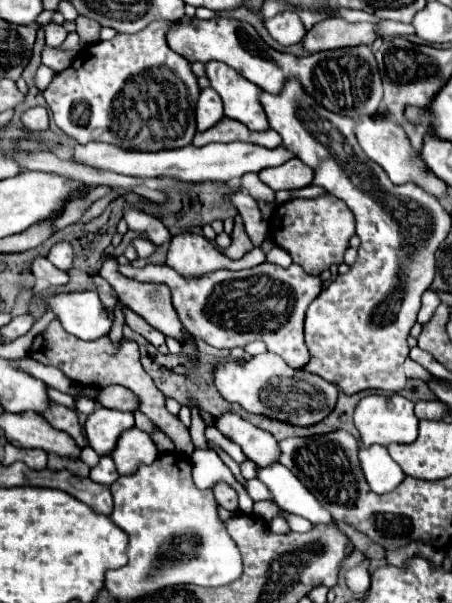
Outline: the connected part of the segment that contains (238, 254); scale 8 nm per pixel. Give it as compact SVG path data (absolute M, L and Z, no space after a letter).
M235 217L235 229L231 233L231 245L227 249L221 249L221 253L227 255L229 259L241 259L245 253L250 252L253 248L253 244L243 229L241 217Z

